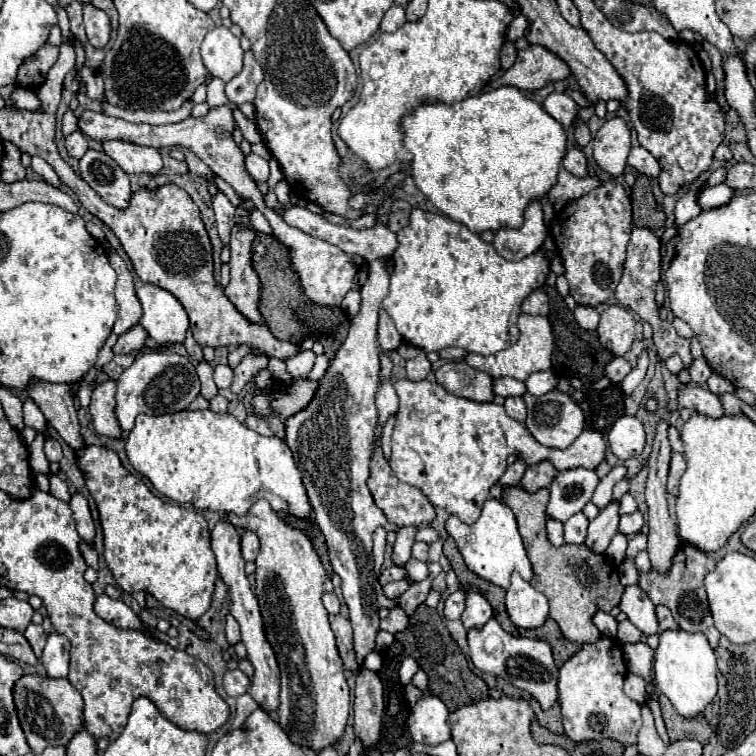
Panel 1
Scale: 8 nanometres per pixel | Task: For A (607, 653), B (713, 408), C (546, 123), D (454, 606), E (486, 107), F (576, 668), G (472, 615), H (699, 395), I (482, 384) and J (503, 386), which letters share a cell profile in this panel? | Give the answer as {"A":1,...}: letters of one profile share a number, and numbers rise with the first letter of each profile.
{"A":1,"B":2,"C":3,"D":4,"E":3,"F":1,"G":5,"H":2,"I":6,"J":7}

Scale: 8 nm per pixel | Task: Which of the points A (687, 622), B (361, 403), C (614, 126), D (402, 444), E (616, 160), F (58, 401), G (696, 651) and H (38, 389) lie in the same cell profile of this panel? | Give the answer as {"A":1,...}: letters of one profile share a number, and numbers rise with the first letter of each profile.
{"A":1,"B":2,"C":3,"D":4,"E":3,"F":5,"G":6,"H":5}

